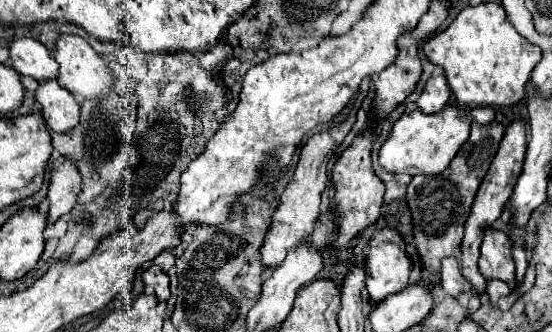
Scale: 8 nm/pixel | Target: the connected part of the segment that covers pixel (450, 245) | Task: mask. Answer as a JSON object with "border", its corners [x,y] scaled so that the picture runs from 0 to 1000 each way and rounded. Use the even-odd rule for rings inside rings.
{"border":[[[895,361],[880,380],[855,367],[855,398],[848,428],[833,446],[833,458],[804,518],[790,530],[750,530],[746,554],[739,554],[736,608],[746,645],[750,747],[768,807],[779,819],[779,843],[772,849],[793,855],[801,777],[833,765],[841,675],[851,651],[851,627],[862,596],[862,578],[880,530],[880,506],[888,506],[891,458],[899,458],[899,434],[906,434],[909,416],[913,416],[913,380],[906,367]]]}

